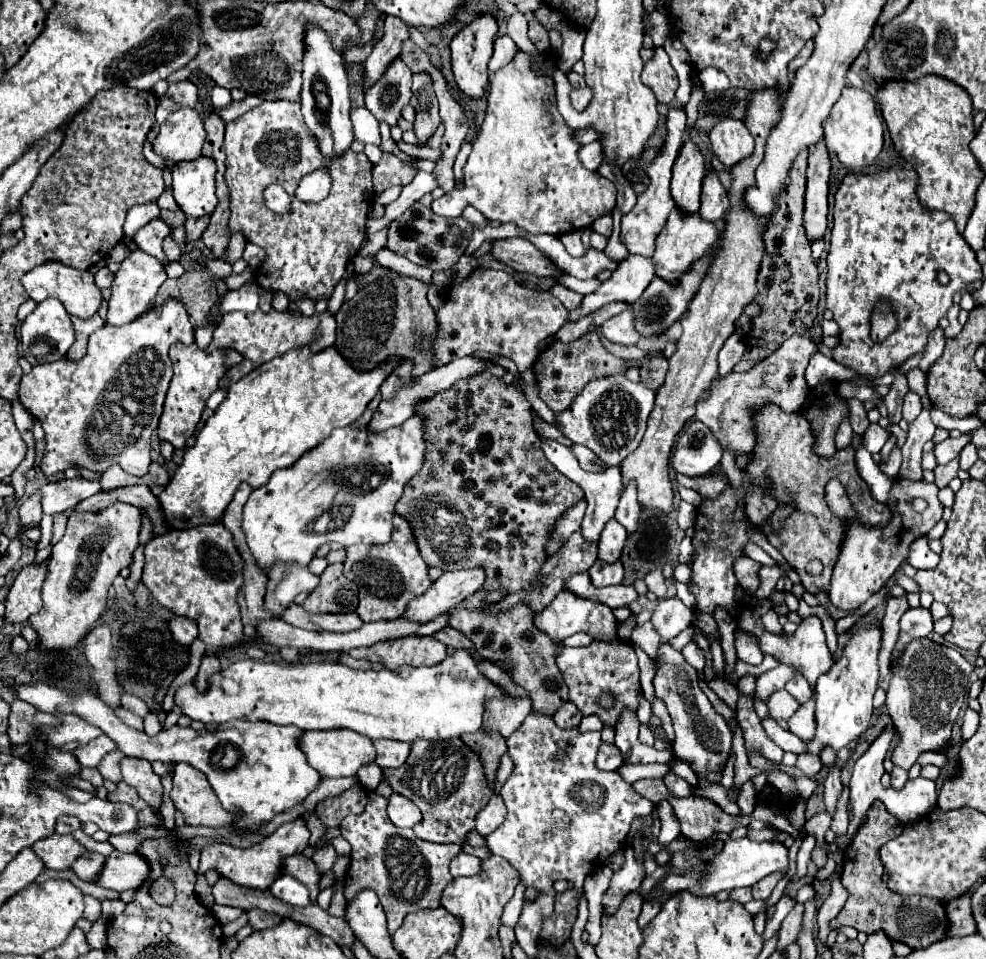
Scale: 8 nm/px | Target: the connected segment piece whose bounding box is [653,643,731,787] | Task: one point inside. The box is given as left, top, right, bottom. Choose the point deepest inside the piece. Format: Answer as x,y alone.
701,737

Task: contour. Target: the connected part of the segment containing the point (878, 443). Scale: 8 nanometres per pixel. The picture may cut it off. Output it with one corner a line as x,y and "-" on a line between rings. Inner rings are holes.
863,435
863,445
865,445
865,449
869,451
869,453
879,453
881,451
881,447
883,447
883,443
887,441
887,437
889,435

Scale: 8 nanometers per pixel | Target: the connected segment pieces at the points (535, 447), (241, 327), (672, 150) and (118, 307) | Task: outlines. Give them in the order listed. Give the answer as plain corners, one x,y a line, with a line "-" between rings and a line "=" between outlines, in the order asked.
483,371
483,375
455,383
455,387
421,403
417,413
427,415
427,459
419,475
405,487
397,513
411,523
423,559
443,571
487,567
483,587
507,587
509,593
527,587
545,563
543,539
547,539
547,527
575,499
583,499
583,491
543,459
539,437
533,431
531,405
523,391
=
257,309
255,313
243,313
243,311
229,311
221,317
215,333
213,333
213,341
207,347
207,353
215,351
215,349
235,349
243,355
243,365
241,365
241,373
247,375
249,371
253,371
255,367
271,361
273,357
281,357
285,355
289,349
299,349
299,347
309,347
313,353
323,351
327,347
331,347
335,341
335,317
329,315
327,311
321,315
311,315
311,317
295,317
289,311
279,313
275,309
271,309
269,313
263,313
261,309
=
669,109
665,125
667,125
667,135
665,135
665,141
663,141
659,155
651,161
651,165
639,167
649,177
647,189
637,197
637,205
629,213
625,213
621,219
621,243
629,249
631,255
643,255
643,257
653,255
655,237
663,229
663,225
665,225
665,221
673,209
671,195
669,195
669,181
671,181
671,167
679,155
679,149
683,145
683,135
685,135
685,113
683,113
683,109
=
137,249
137,251
131,251
125,261
121,263
119,271
115,273
115,281
111,285
111,299
109,299
109,313
107,313
107,323
111,325
125,325
125,323
131,323
135,321
139,315
143,315
145,311
151,309
153,305
153,299
159,291
159,287
163,285
163,281
167,279
165,275
165,267
149,253

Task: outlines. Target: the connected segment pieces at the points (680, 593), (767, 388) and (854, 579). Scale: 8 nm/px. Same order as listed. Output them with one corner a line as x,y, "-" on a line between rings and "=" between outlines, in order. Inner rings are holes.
676,581
675,587
677,597
685,604
685,606
694,609
695,606
693,604
695,603
695,599
693,594
688,590
687,585
=
809,331
795,333
793,337
783,341
783,345
773,355
763,359
751,371
731,373
727,375
727,379
723,379
723,383
715,379
709,397
699,401
695,419
705,423
715,439
721,443
721,447
731,449
735,457
751,453
751,447
755,447
755,431
751,431
751,411
759,407
759,403
775,403
783,411
799,411
809,393
803,373
815,353
817,345
=
831,479
825,485
825,503
831,509
835,517
839,517
845,523
843,541
839,547
839,559
833,567
833,579
831,579
831,593
829,599
833,605
837,605
843,611
855,611
859,605
863,605
873,593
877,593
901,567
901,563
907,559
907,547
917,539
929,533
929,529
941,519
943,505
937,499
939,487
935,483
927,481
909,481
909,479
893,479
891,493
887,497
887,507
891,511
891,519
887,525
869,525
861,523
855,509
851,507
851,501
847,497
845,487
839,479
-
915,497
923,497
929,501
929,507
925,513
917,513
911,507
911,501

